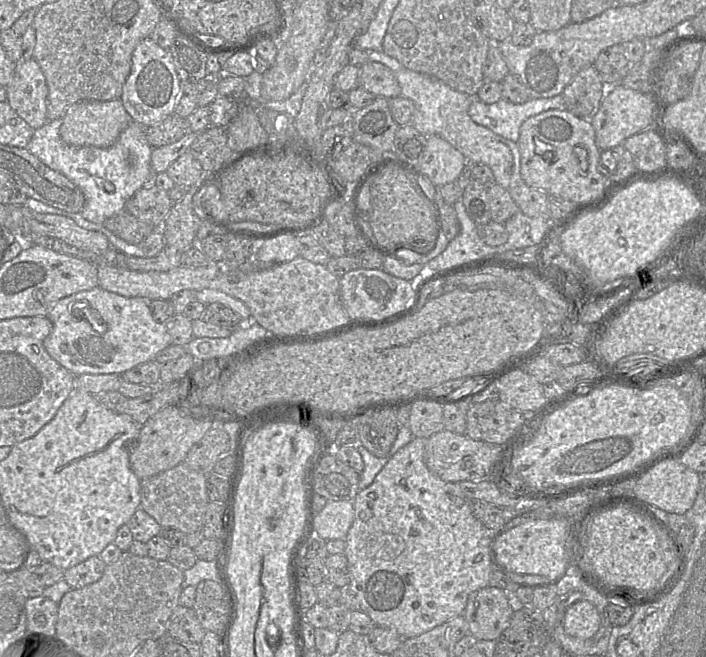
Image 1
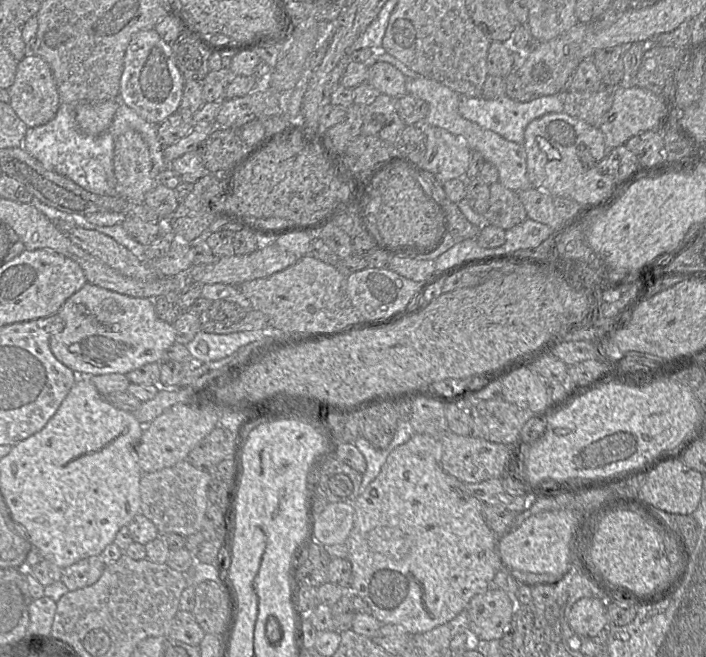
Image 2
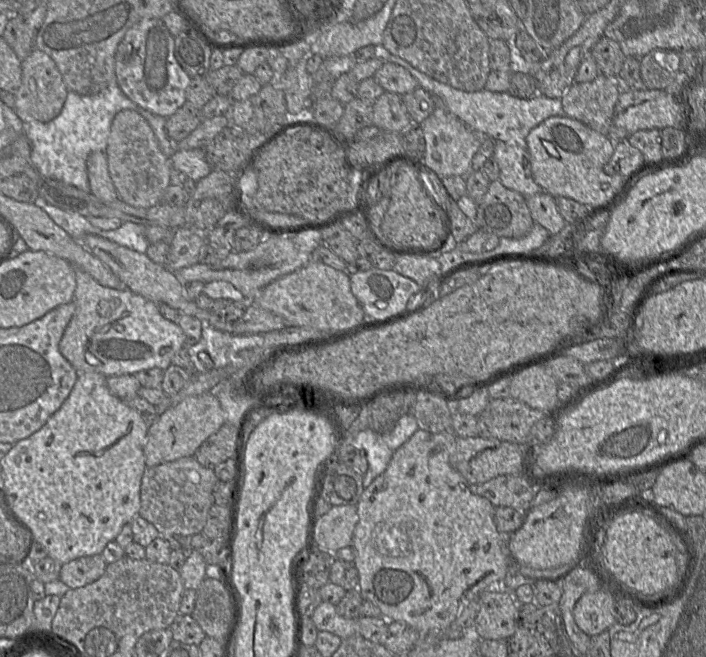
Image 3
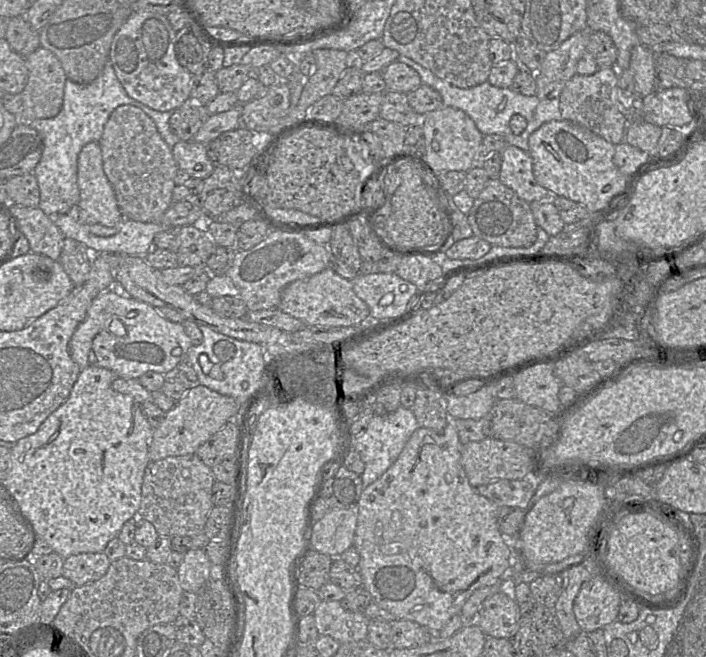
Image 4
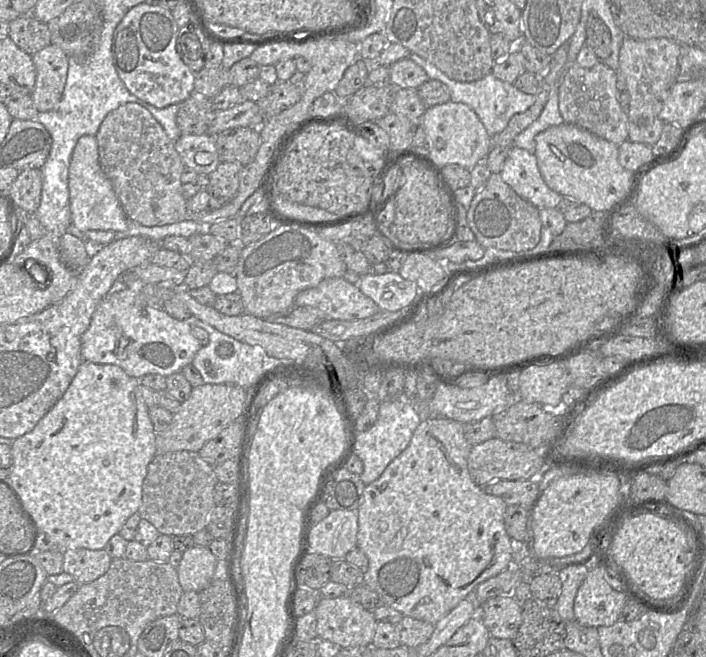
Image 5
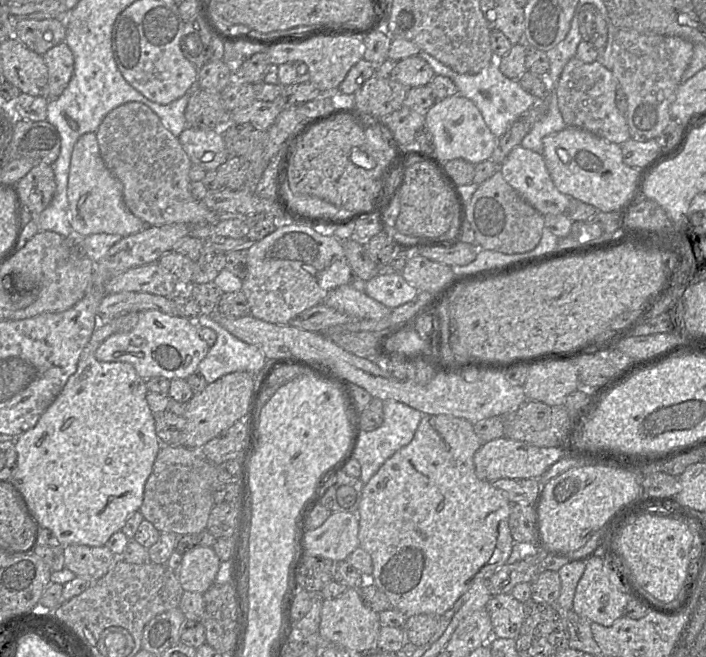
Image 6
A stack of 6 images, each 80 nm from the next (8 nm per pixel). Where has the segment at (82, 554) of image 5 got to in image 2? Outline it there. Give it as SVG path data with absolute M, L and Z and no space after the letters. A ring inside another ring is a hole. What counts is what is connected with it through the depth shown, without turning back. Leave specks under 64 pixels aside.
M99 556L82 559L62 568L61 581L69 591L74 591L94 584L102 575L105 564Z

